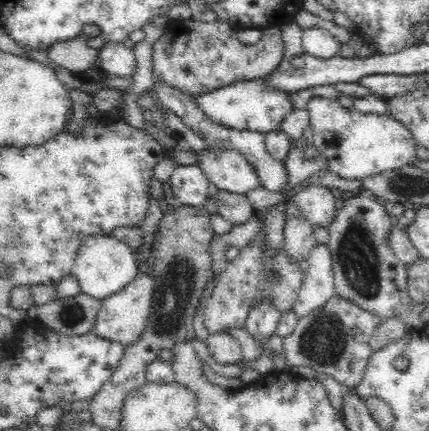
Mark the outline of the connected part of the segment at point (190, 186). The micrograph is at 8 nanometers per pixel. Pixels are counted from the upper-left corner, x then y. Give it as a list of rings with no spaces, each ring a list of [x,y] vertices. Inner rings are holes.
[[[184,164],[174,167],[174,172],[168,180],[172,195],[178,198],[182,205],[198,206],[207,202],[209,180],[197,164]]]

